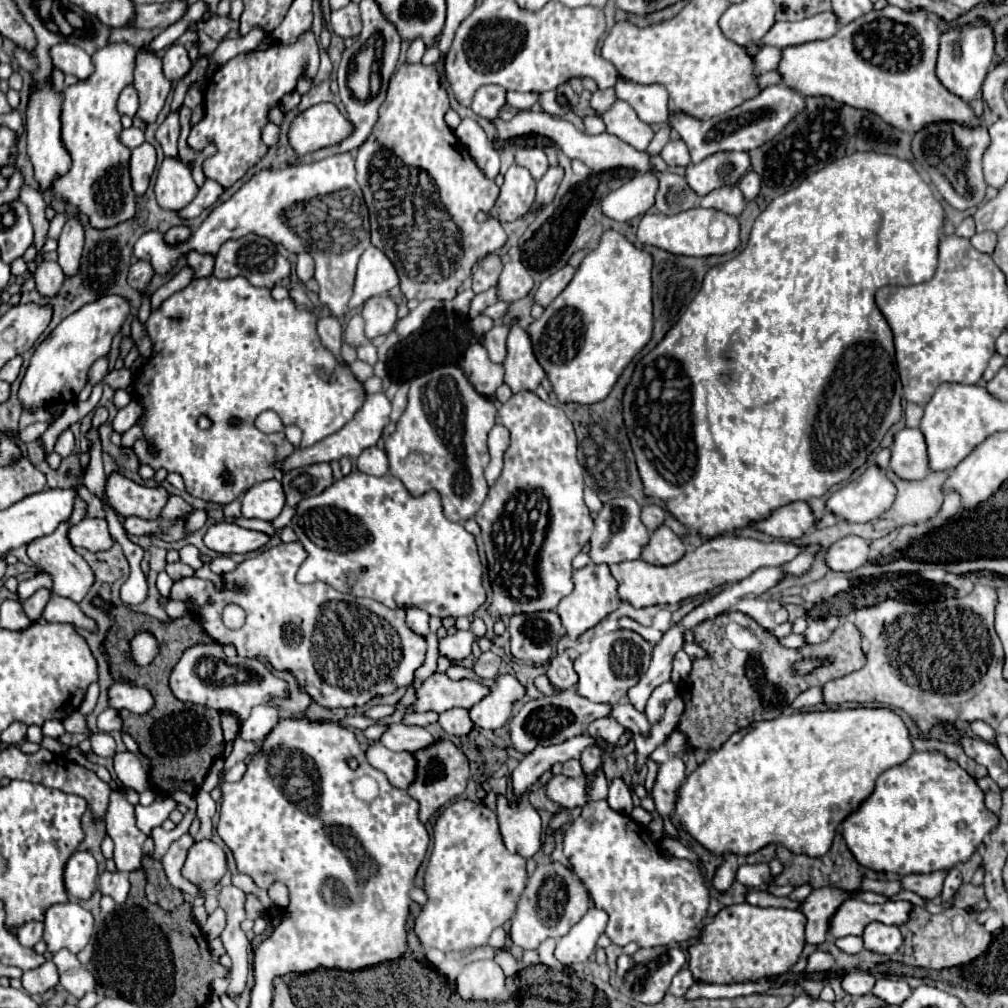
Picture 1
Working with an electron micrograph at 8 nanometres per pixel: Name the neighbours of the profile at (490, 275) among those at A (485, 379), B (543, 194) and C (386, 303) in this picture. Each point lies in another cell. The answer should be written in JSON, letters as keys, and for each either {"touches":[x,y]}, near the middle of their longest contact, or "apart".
{"A":"apart","B":"apart","C":"apart"}

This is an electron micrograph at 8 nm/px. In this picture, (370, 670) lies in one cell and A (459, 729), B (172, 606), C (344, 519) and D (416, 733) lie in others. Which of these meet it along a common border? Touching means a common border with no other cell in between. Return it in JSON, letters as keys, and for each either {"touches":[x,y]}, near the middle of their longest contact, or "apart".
{"A":"apart","B":{"touches":[177,599]},"C":{"touches":[335,588]},"D":"apart"}

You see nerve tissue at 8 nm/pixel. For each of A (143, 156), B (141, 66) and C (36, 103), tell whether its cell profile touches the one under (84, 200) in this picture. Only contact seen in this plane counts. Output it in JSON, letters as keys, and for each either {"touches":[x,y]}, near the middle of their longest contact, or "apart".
{"A":{"touches":[129,175]},"B":{"touches":[134,66]},"C":{"touches":[64,145]}}

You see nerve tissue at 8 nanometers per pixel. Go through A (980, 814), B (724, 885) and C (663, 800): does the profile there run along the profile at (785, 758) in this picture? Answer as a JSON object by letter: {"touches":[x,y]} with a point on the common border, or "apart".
{"A":{"touches":[874,786]},"B":{"touches":[734,854]},"C":{"touches":[676,793]}}

